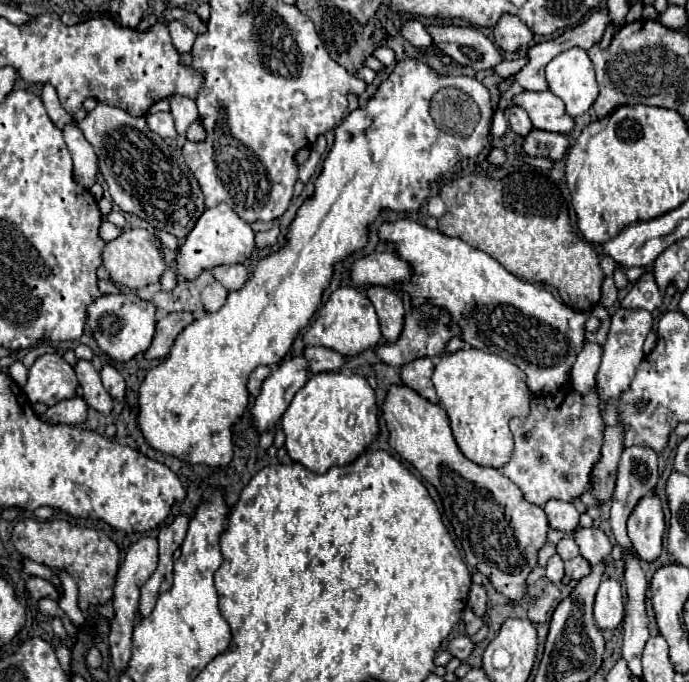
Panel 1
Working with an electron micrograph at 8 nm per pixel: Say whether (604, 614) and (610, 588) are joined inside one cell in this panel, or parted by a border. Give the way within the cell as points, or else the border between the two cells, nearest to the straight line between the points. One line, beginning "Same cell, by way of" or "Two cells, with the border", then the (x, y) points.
Same cell, by way of (612, 603)

